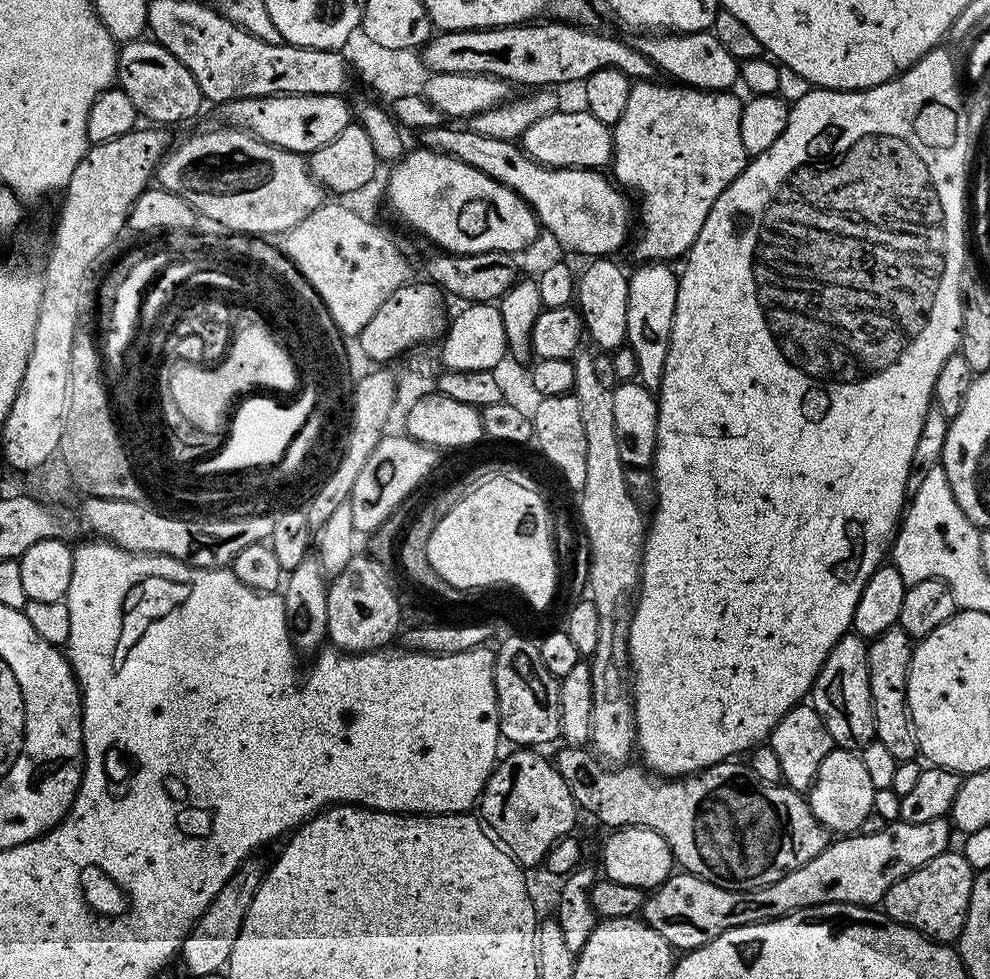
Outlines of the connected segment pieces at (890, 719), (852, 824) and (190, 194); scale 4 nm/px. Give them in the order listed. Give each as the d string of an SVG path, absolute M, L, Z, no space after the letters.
M900 627L891 628L876 637L868 645L868 669L870 670L870 698L876 723L876 740L897 762L916 760L916 731L912 728L912 717L908 715L908 671L912 661L914 641Z
M836 748L824 759L822 766L818 766L818 774L806 793L808 809L819 824L823 824L833 833L852 834L860 829L866 814L873 811L876 790L859 755L847 748Z
M223 126L192 132L180 145L173 147L158 169L158 184L168 192L178 194L201 217L221 224L221 229L232 234L287 234L302 218L314 214L325 203L326 192L308 171L307 159L301 153L291 152L267 144L243 128Z

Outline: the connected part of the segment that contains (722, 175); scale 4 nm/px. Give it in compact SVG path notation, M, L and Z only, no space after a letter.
M636 80L630 90L630 98L626 98L626 110L622 110L622 118L614 122L612 128L612 162L610 165L611 175L617 185L625 189L637 188L641 198L641 206L638 206L638 218L642 220L640 237L636 240L636 256L640 262L673 262L679 261L687 253L692 244L697 240L698 234L705 225L705 220L713 208L714 202L721 196L722 191L742 174L750 159L746 146L742 146L742 110L744 104L735 96L732 90L705 90L703 88L690 88L681 86L676 82L664 82L668 84L655 84L652 80Z

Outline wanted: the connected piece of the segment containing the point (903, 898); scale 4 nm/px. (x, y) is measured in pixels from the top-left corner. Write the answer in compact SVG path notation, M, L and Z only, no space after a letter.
M955 850L943 852L938 858L906 874L890 890L886 890L882 901L885 916L897 920L915 932L920 932L938 944L951 945L959 941L960 932L966 922L966 910L970 906L970 890L974 870L966 858Z

